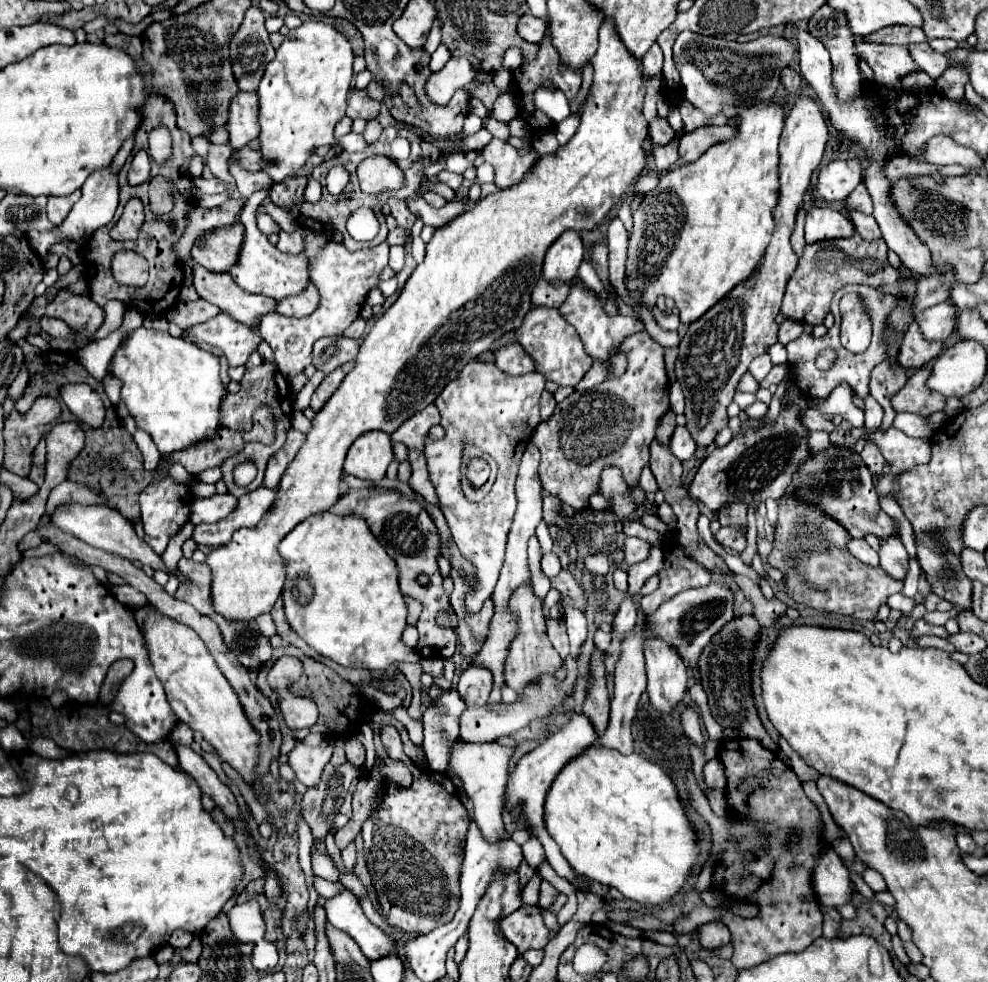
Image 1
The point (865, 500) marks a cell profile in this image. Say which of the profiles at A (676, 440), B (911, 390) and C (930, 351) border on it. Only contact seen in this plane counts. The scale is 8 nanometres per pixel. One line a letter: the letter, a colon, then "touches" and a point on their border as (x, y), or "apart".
A: apart
B: apart
C: apart

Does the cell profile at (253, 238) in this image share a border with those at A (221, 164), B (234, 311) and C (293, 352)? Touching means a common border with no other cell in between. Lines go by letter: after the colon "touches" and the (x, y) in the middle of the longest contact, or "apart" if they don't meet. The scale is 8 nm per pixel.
A: apart
B: touches (249, 291)
C: touches (309, 265)

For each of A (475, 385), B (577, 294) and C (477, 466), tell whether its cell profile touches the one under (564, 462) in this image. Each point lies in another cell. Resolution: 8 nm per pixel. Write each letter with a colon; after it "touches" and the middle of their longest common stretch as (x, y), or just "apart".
A: touches (534, 430)
B: touches (629, 337)
C: apart

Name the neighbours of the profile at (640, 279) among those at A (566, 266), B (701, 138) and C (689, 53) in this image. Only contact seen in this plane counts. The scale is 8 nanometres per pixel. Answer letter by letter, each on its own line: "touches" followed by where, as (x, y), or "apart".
A: apart
B: touches (713, 145)
C: touches (755, 104)

